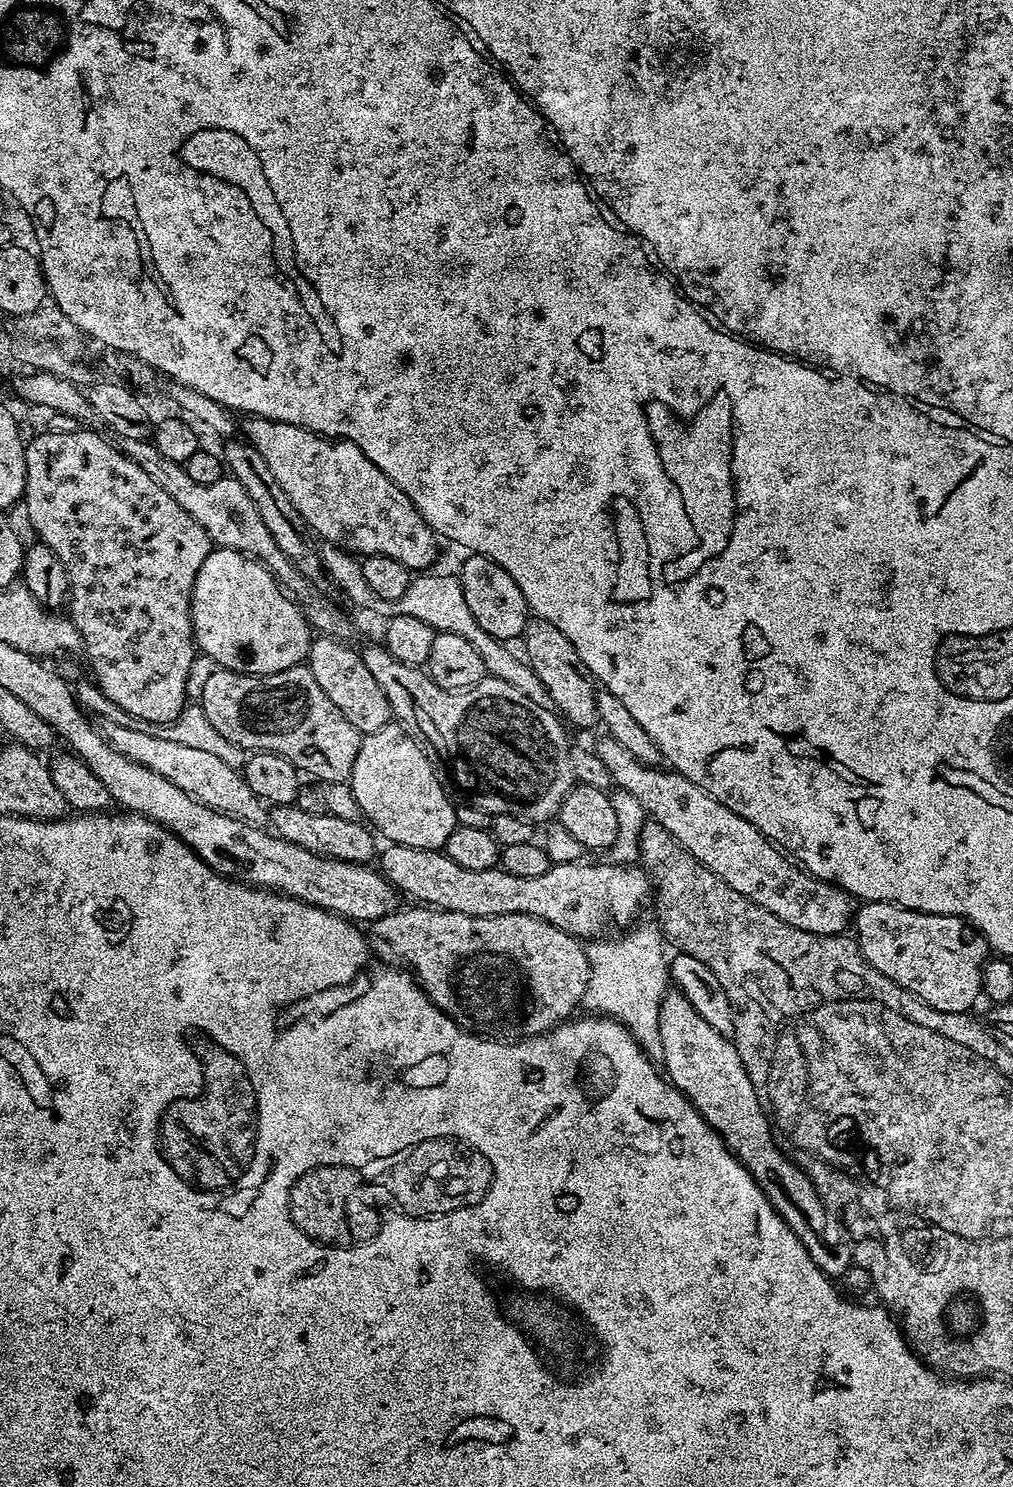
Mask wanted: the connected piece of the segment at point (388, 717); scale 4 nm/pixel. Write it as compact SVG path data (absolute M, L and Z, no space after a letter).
M323 634L317 635L313 639L312 648L308 652L306 667L314 674L314 682L318 682L318 686L322 686L322 690L326 693L326 698L330 698L330 702L334 702L334 706L338 706L340 713L362 734L376 732L393 719L390 702L386 698L382 686L374 678L374 674L370 674L370 670L366 670L366 662L363 655L359 651L355 652L348 645L348 642L343 639Z

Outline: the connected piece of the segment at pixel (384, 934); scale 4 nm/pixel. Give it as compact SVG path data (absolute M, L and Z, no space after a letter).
M401 906L375 921L376 936L405 960L403 963L415 974L429 999L453 1020L471 1026L480 1034L499 1034L504 1038L539 1036L571 1017L576 1003L578 1006L583 1001L592 977L588 953L577 937L561 928L522 912L471 916L431 906L414 907Z

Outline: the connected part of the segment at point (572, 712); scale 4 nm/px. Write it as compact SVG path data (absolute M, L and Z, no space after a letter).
M532 618L529 619L527 628L524 629L523 644L525 650L528 651L526 653L528 664L534 670L534 674L538 674L538 678L542 678L542 686L546 686L550 698L554 698L555 709L570 724L572 722L580 728L588 728L592 723L595 725L598 720L596 712L598 688L594 683L592 673L582 662L578 650L570 642L570 638L566 638L566 634L562 634L562 630L558 630L558 626L539 618Z

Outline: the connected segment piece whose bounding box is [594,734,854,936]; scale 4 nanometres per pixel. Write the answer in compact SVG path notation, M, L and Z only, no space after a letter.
M607 734L601 737L594 751L610 770L613 785L630 790L642 802L645 813L694 854L702 866L718 874L722 882L798 930L819 936L839 936L849 931L854 920L854 900L843 888L804 871L746 818L734 814L681 772L643 764L622 742Z

